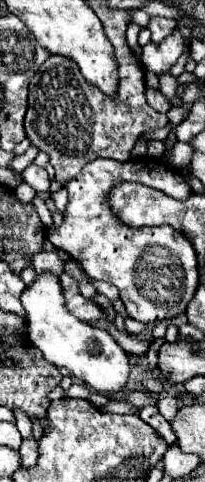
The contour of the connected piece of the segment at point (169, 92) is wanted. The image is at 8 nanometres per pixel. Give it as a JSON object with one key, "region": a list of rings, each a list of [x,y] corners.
{"region":[[[161,73],[159,75],[159,83],[161,83],[161,93],[167,97],[167,99],[175,99],[177,97],[177,93],[175,93],[175,89],[177,89],[177,79],[171,75],[171,73]]]}

